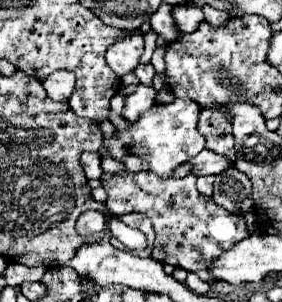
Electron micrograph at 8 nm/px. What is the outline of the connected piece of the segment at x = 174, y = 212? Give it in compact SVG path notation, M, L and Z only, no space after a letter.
M104 173L102 187L108 193L106 207L112 215L126 215L136 211L144 213L152 221L156 231L156 243L152 251L154 259L192 271L210 285L214 283L214 277L210 277L210 261L250 235L242 215L228 213L210 197L198 193L196 175L192 173L182 179L158 177L156 173Z

